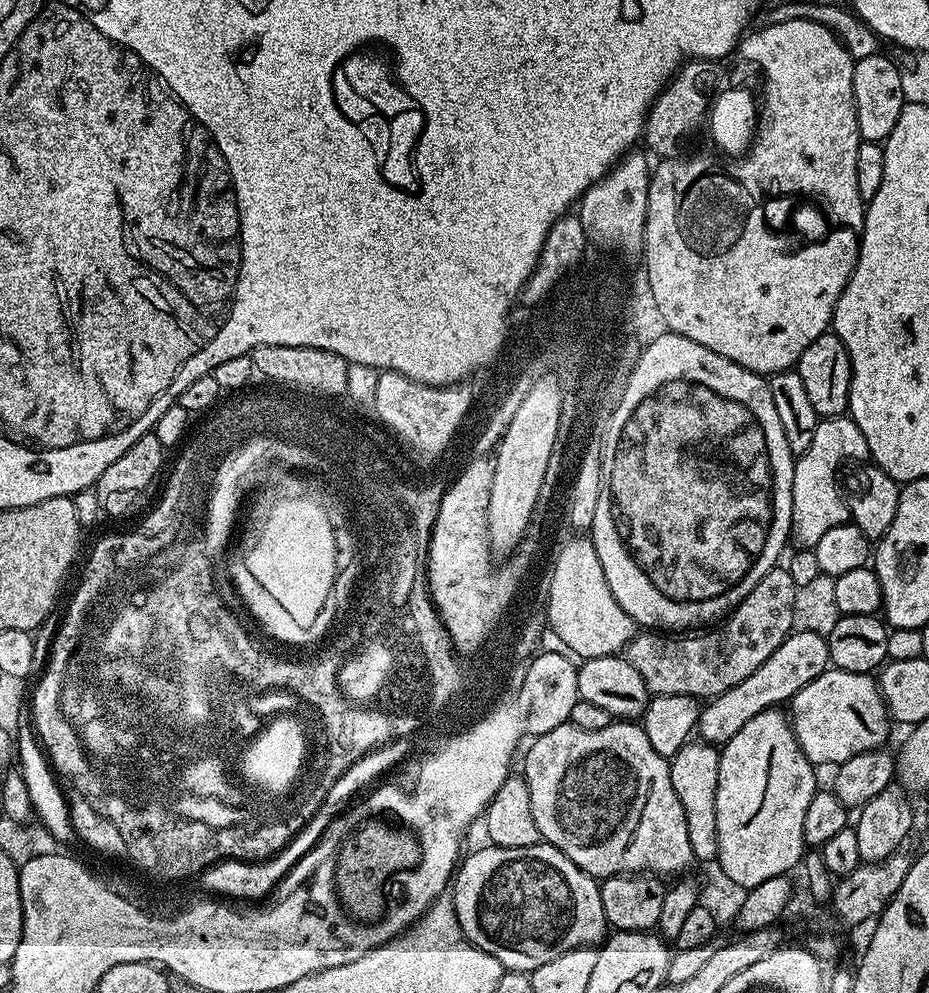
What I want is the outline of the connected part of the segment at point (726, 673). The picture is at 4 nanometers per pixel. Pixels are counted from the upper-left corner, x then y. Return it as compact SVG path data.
M787 567L771 568L746 594L746 598L723 621L721 628L705 636L692 634L637 635L626 649L626 659L642 674L649 693L660 695L688 695L707 702L738 686L790 635L794 628L794 602L797 586Z

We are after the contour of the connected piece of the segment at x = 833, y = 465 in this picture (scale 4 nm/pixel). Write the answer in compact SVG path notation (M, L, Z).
M830 416L821 419L814 430L814 438L810 438L810 446L805 452L799 453L796 465L794 466L794 490L792 491L792 534L791 543L797 549L815 549L816 544L826 534L826 530L834 530L834 526L849 523L848 505L842 495L842 488L836 485L836 471L840 468L840 463L847 456L853 456L856 462L864 462L869 459L866 438L862 430L852 420L851 416Z

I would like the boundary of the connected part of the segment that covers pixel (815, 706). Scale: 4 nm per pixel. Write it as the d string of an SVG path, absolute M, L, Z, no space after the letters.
M835 666L829 667L827 672L814 678L814 682L798 690L798 694L790 701L791 708L792 733L796 735L800 748L813 766L821 766L820 764L839 766L860 752L879 749L883 745L880 743L888 736L890 713L887 704L884 703L884 697L880 694L880 685L871 675L863 672L847 672Z

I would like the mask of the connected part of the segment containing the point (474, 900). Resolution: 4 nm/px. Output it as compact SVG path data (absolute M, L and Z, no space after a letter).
M547 842L525 848L487 847L463 857L451 889L450 903L471 944L498 958L507 971L531 974L538 966L546 966L546 962L554 962L554 958L570 950L596 946L605 939L610 925L602 910L599 883L587 876L563 847L555 848Z

